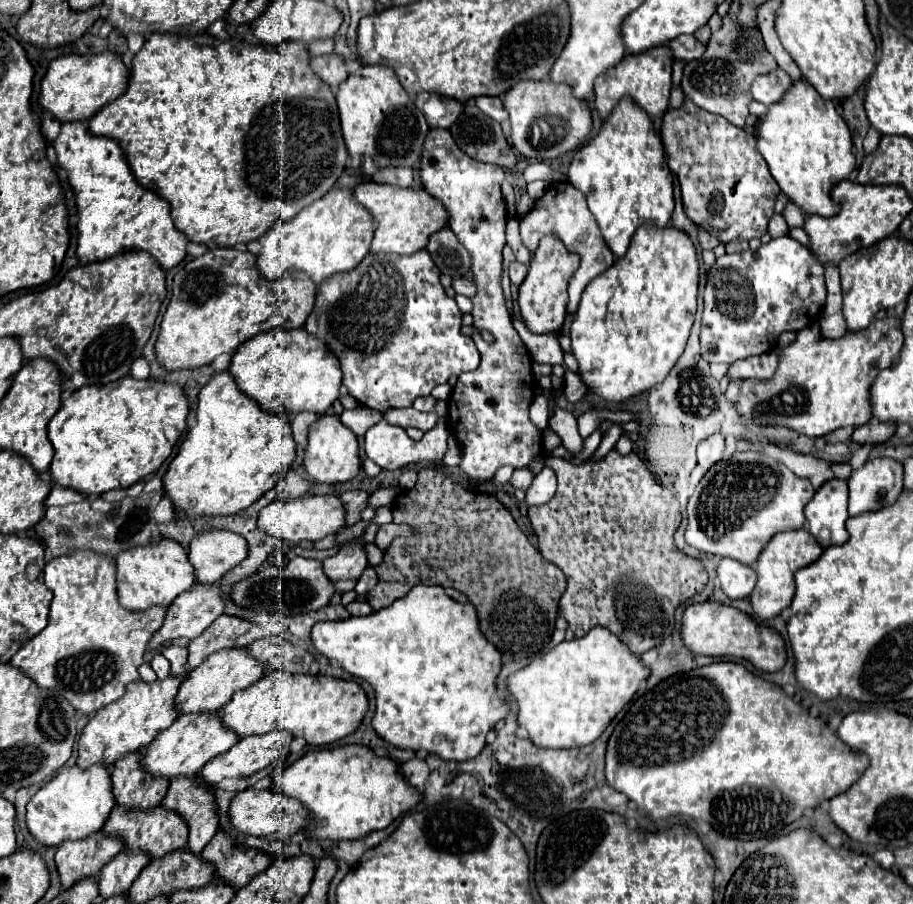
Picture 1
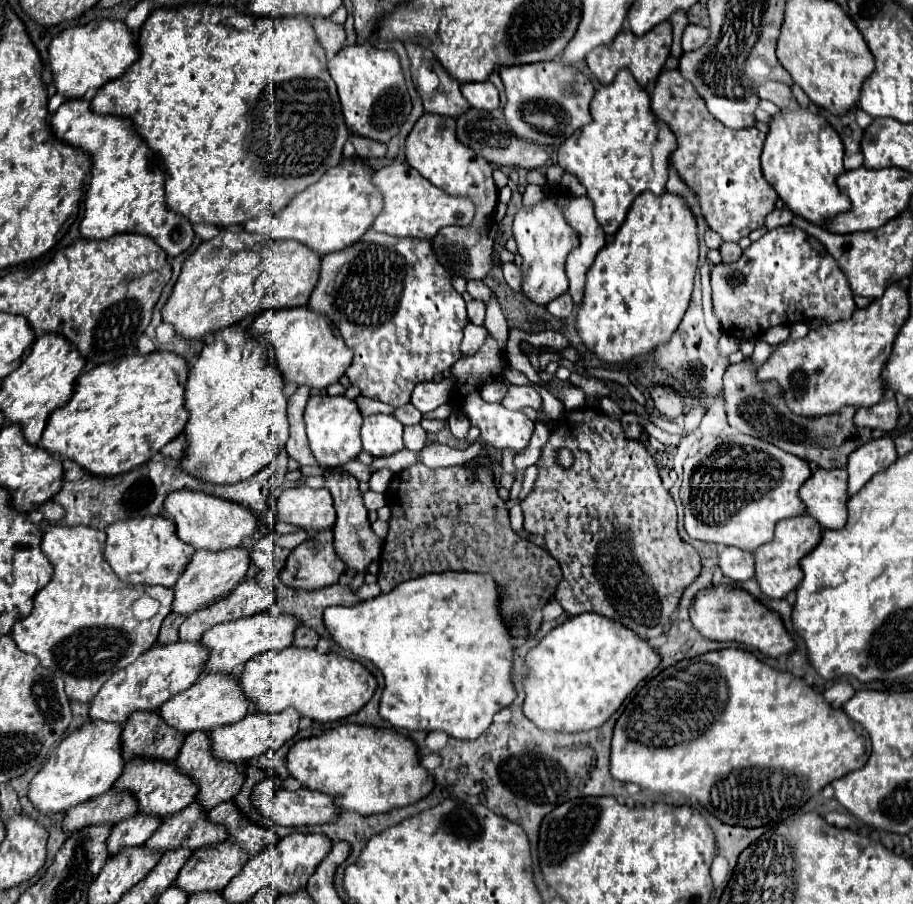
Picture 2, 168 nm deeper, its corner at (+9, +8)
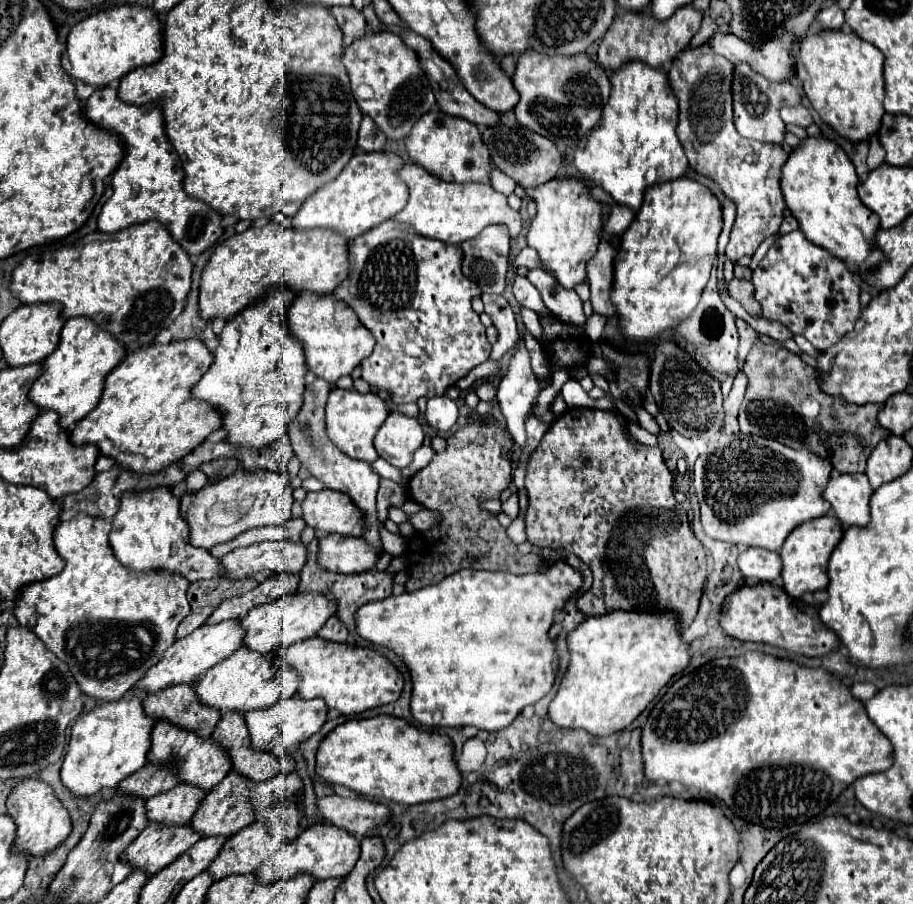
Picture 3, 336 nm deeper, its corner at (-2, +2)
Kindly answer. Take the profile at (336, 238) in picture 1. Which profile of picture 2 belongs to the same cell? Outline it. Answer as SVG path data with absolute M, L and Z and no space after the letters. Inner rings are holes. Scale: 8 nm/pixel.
M342 160L338 166L330 168L316 184L294 196L294 200L282 212L272 214L264 234L274 242L296 240L318 256L326 256L356 244L382 210L382 196L372 186L370 178L372 170L366 162Z

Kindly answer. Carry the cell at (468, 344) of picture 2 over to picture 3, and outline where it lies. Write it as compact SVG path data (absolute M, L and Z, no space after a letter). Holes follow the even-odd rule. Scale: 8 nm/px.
M435 396L427 400L427 424L437 432L447 432L457 420L457 404L445 396Z

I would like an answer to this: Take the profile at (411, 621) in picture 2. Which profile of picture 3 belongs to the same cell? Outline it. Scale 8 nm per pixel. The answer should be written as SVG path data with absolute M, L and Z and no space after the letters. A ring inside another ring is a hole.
M559 560L555 564L551 564L551 568L545 574L533 572L533 574L509 574L509 572L475 572L475 570L459 570L457 574L451 574L449 578L445 578L439 584L433 586L425 586L417 592L405 592L399 596L389 596L381 602L371 602L365 604L357 610L355 620L357 620L357 634L375 644L375 646L385 646L391 648L395 654L399 654L407 668L411 670L411 680L413 680L413 700L411 700L411 712L413 718L417 722L421 722L423 726L429 728L463 728L463 726L475 726L479 730L487 730L487 732L495 732L495 730L503 730L507 728L517 716L519 712L529 706L535 704L537 700L541 700L553 686L555 682L555 674L557 674L557 646L555 640L549 638L549 630L553 626L555 620L555 612L563 610L567 600L583 586L583 574L579 570L575 570L573 566L569 566L567 562Z

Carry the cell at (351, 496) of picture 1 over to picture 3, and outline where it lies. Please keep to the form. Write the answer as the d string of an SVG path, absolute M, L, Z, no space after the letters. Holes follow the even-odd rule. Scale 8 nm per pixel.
M327 534L319 540L319 564L325 570L337 570L343 574L355 574L371 570L383 550L365 546L365 538Z

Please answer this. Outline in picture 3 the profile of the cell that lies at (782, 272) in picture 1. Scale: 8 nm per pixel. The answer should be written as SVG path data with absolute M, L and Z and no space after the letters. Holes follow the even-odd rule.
M801 230L783 234L775 240L775 244L765 254L761 266L753 272L753 284L755 284L755 300L763 308L763 318L777 320L785 324L793 334L805 336L817 350L827 350L829 346L837 344L849 330L853 330L859 314L859 284L855 282L855 276L847 270L847 266L825 252L823 248L809 242Z

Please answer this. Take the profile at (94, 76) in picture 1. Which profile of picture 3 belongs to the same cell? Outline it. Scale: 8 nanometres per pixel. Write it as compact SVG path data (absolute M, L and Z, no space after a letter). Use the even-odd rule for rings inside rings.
M121 4L81 20L67 38L67 56L73 66L71 76L85 84L107 86L139 66L157 62L163 56L161 30L159 16L145 6Z

